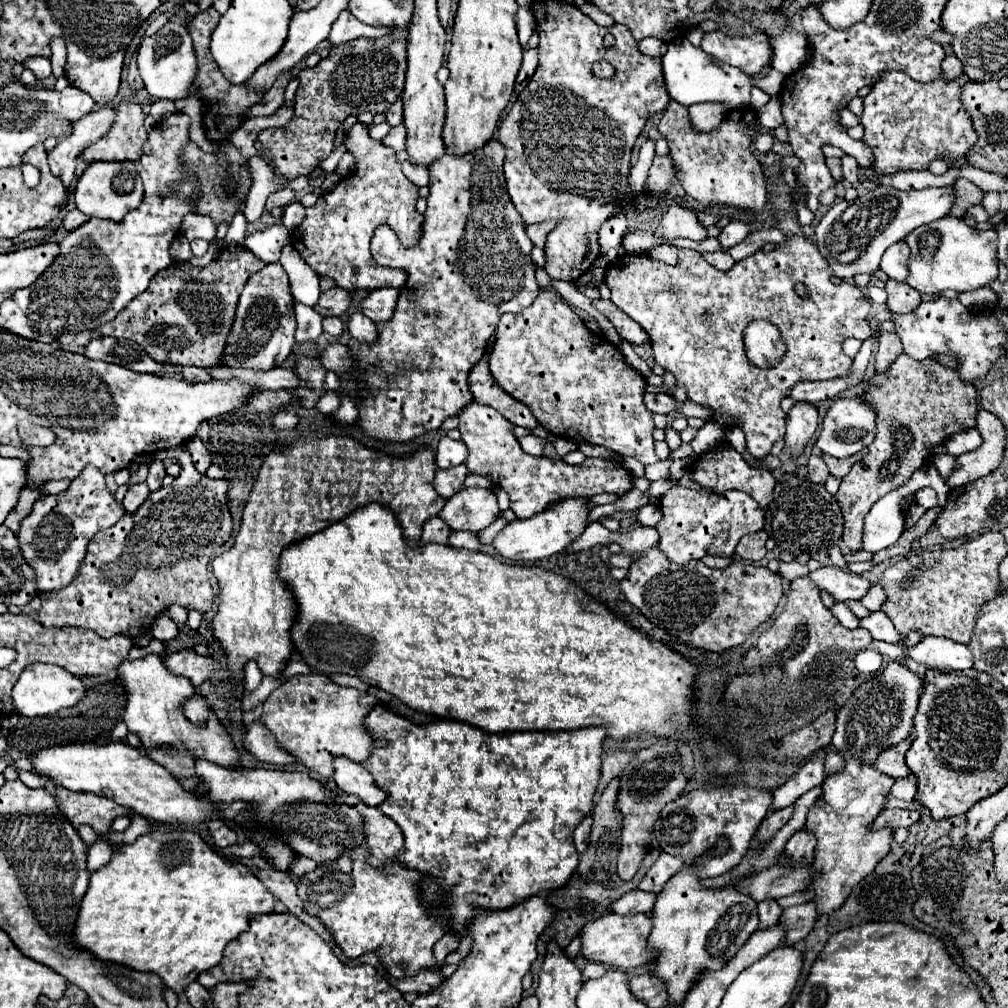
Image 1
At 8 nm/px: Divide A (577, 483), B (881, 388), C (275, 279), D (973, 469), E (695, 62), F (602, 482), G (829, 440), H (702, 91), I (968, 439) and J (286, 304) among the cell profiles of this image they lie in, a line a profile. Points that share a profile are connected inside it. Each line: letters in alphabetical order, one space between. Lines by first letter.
A F
B
C J
D
E H
G
I

